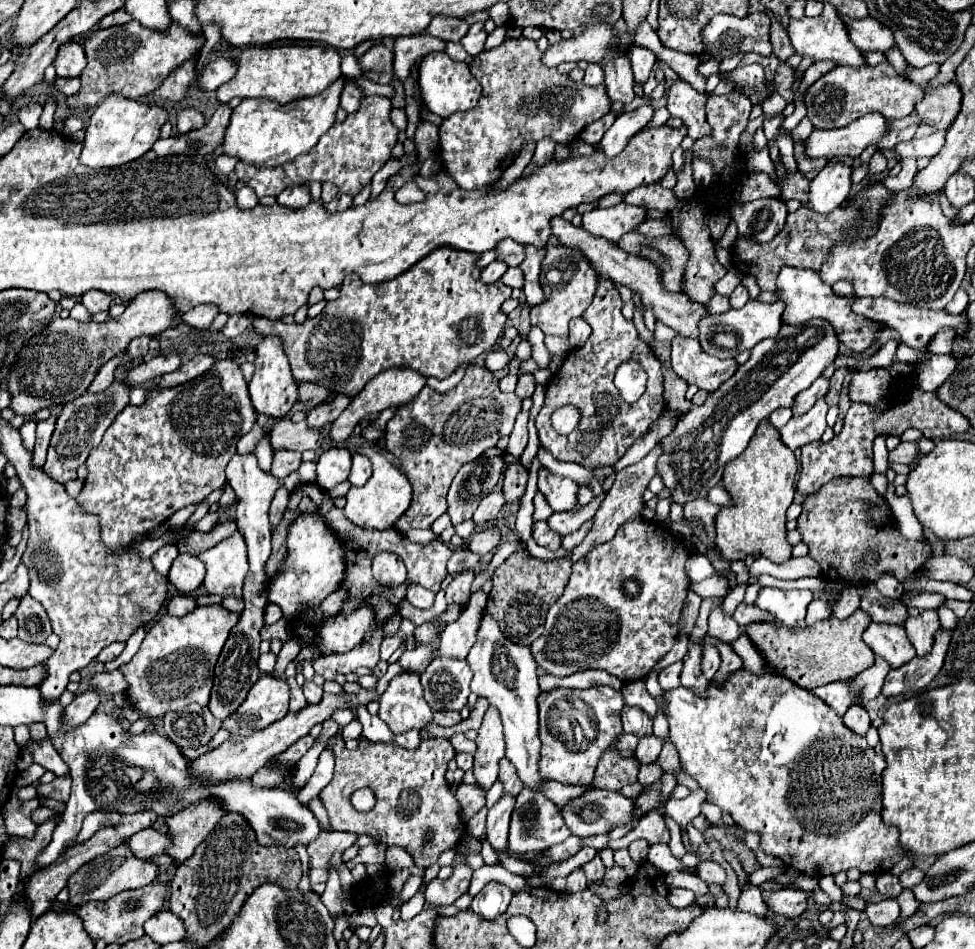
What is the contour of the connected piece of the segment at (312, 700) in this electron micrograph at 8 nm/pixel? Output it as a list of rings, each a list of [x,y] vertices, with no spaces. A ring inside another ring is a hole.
[[[305,682],[305,684],[303,684],[303,692],[305,692],[305,698],[307,698],[309,704],[319,704],[319,702],[321,702],[323,688],[317,686],[315,682]]]

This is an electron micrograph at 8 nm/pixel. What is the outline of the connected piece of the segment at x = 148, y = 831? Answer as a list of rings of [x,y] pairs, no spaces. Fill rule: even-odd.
[[[153,826],[141,830],[139,834],[135,834],[129,840],[129,846],[133,850],[133,854],[137,854],[137,858],[153,858],[159,854],[165,854],[165,850],[171,846],[173,836],[169,832],[161,832]]]

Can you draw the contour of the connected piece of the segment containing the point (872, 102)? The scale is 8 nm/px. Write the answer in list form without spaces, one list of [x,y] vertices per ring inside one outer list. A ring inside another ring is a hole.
[[[881,62],[879,66],[863,66],[863,70],[855,70],[851,66],[835,66],[831,72],[827,72],[825,76],[821,76],[805,94],[805,106],[807,106],[807,116],[813,122],[815,128],[841,128],[841,126],[849,126],[851,122],[855,122],[857,118],[861,118],[863,114],[869,112],[881,112],[887,120],[897,120],[903,118],[907,114],[913,112],[915,104],[923,98],[923,88],[915,86],[913,82],[909,82],[907,78],[897,76],[897,72],[893,70],[893,66],[889,62]]]

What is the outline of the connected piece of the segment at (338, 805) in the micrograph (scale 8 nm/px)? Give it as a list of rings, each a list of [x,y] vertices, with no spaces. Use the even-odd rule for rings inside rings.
[[[339,736],[329,738],[329,744],[335,752],[335,774],[321,790],[321,802],[329,814],[331,830],[367,834],[387,846],[401,846],[413,856],[417,866],[425,868],[435,864],[441,852],[459,846],[465,824],[459,816],[455,792],[445,780],[447,764],[457,754],[447,738],[423,740],[415,750],[361,740],[359,748],[351,752]],[[363,786],[371,788],[377,796],[377,804],[369,812],[357,812],[349,802],[351,792]]]

